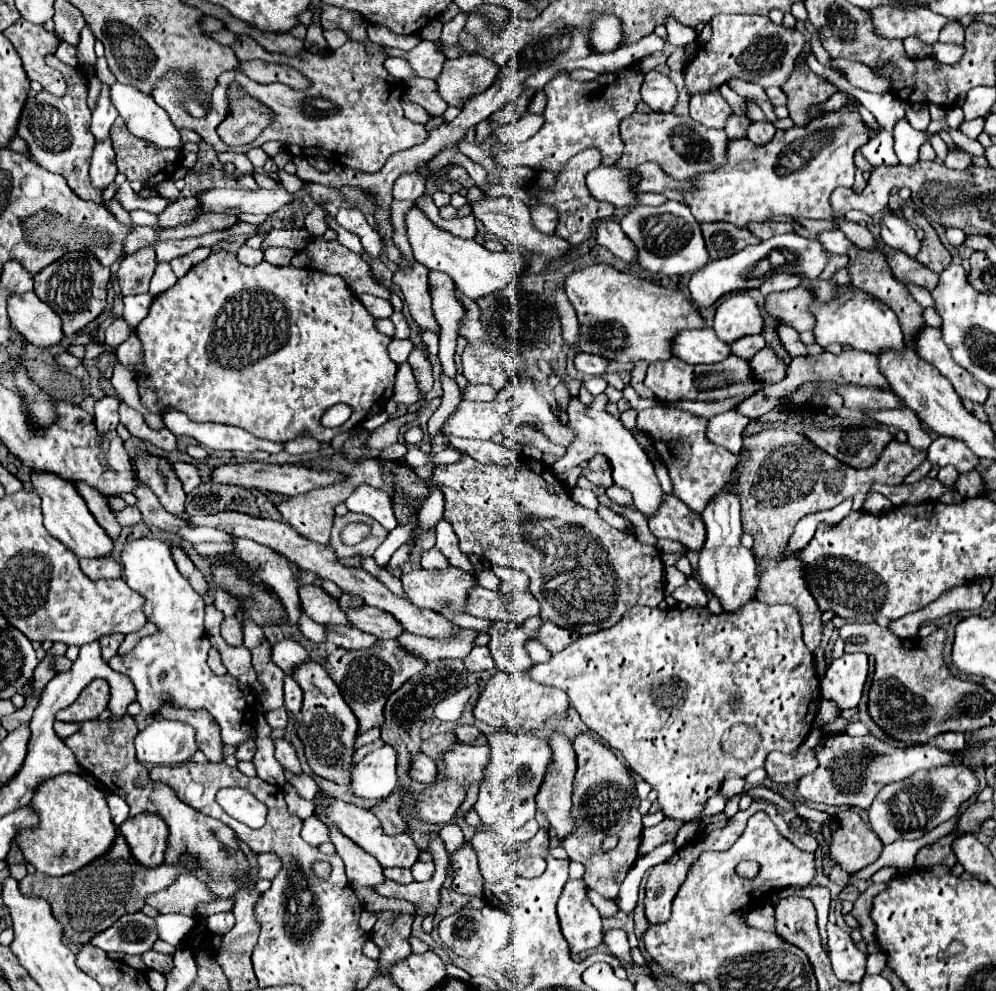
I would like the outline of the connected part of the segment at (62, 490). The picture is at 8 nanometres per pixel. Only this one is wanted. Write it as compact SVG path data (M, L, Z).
M33 473L31 481L43 501L41 507L43 507L43 517L45 517L45 529L55 539L59 539L65 547L69 547L69 551L73 551L77 559L99 559L99 557L111 555L113 551L111 537L93 519L91 511L87 509L85 501L77 495L77 489L73 487L71 481L65 481L57 475L47 475L47 473Z

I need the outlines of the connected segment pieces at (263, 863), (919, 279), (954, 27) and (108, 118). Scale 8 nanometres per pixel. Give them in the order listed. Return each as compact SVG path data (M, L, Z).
M263 853L257 857L257 879L273 879L277 871L281 869L281 863L277 861L277 855Z
M901 251L891 255L891 257L887 255L887 263L889 263L889 267L897 279L913 281L915 285L921 285L929 291L939 283L939 273L931 271L929 267L925 267L923 263L919 263L917 259L913 259Z
M949 21L945 27L943 27L943 31L941 31L941 35L939 35L939 41L941 43L955 43L955 45L963 45L963 27L961 27L961 23L959 21Z
M103 85L101 99L97 103L97 111L93 111L93 121L91 121L91 133L95 141L107 141L109 139L109 129L117 119L117 109L109 103L109 87Z

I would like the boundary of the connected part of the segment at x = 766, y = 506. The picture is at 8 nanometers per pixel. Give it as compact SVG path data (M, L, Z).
M769 429L745 437L743 449L739 453L739 477L735 483L735 493L741 501L743 531L755 539L753 555L761 569L757 601L785 603L795 607L803 627L803 641L809 651L815 651L821 641L821 611L805 581L807 563L799 559L797 551L781 559L797 521L809 513L833 509L847 497L853 497L857 491L871 489L871 485L877 481L883 485L901 485L903 477L919 467L925 459L925 451L913 449L909 443L899 443L893 439L883 449L875 465L857 471L839 463L835 457L809 443L805 435L795 431Z

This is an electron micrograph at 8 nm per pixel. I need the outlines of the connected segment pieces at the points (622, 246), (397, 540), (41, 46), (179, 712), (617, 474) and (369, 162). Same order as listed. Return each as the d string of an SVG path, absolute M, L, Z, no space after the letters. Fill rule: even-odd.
M611 219L599 221L595 227L595 239L601 247L609 249L615 257L627 263L635 263L635 247L627 239L627 235L621 231L617 221L611 221Z
M413 515L407 525L389 531L389 535L385 537L385 541L377 547L377 551L373 553L373 559L375 559L375 563L377 563L379 569L383 569L387 565L387 561L391 559L391 555L409 539L409 531L413 531L415 521L417 521L417 515Z
M19 19L11 27L7 27L3 31L3 35L17 49L17 53L23 61L23 69L31 81L39 81L43 85L43 89L53 95L65 93L63 75L57 69L47 67L47 63L45 63L45 55L55 53L57 45L59 45L59 39L53 33L45 31L41 25L33 25L25 19Z
M161 703L159 711L155 713L159 719L177 719L183 723L193 725L197 731L197 743L199 749L205 753L205 757L213 763L221 763L223 759L223 741L219 735L219 727L215 719L205 709L183 709L173 703Z
M605 393L595 395L589 405L581 403L579 397L573 397L569 407L567 407L567 415L569 415L567 423L577 431L577 439L575 439L573 447L567 449L567 455L553 465L553 471L555 473L565 473L565 471L577 467L581 461L589 461L595 455L603 455L603 457L607 457L609 465L613 467L615 485L627 489L633 495L635 507L643 515L647 515L647 517L653 515L653 511L657 511L657 507L661 503L661 495L663 495L661 485L659 485L659 481L653 473L653 465L651 465L649 457L641 449L641 445L623 427L623 423L619 419L615 419L613 415L607 413L607 395Z
M239 35L239 41L233 45L233 51L239 61L251 61L251 59L261 59L267 63L285 63L301 73L305 73L313 85L305 91L293 91L289 87L283 87L279 83L269 83L269 85L259 85L251 81L241 69L227 71L219 75L217 85L211 95L213 109L207 117L203 119L193 119L187 117L187 113L181 109L181 101L185 93L189 91L187 83L183 81L181 75L169 73L165 79L161 79L153 91L153 99L157 99L157 105L161 105L173 119L173 123L179 129L189 129L201 135L201 139L211 145L217 153L223 151L239 151L247 153L251 147L261 147L265 141L281 141L287 151L295 157L327 157L333 165L343 165L351 169L359 169L365 173L377 173L385 159L397 151L409 149L413 145L419 145L427 139L427 129L421 123L415 123L403 115L401 109L401 81L393 79L383 67L385 53L379 45L359 45L353 41L347 41L343 47L329 51L325 55L311 53L307 49L299 51L299 57L289 57L287 53L271 53L263 49L259 43L255 43L247 35ZM231 81L237 81L249 95L257 97L261 103L267 103L275 111L275 121L251 143L251 147L229 147L225 145L219 135L215 133L217 125L225 119L227 113L227 85ZM349 91L359 91L361 97L359 101L351 103L347 99Z

